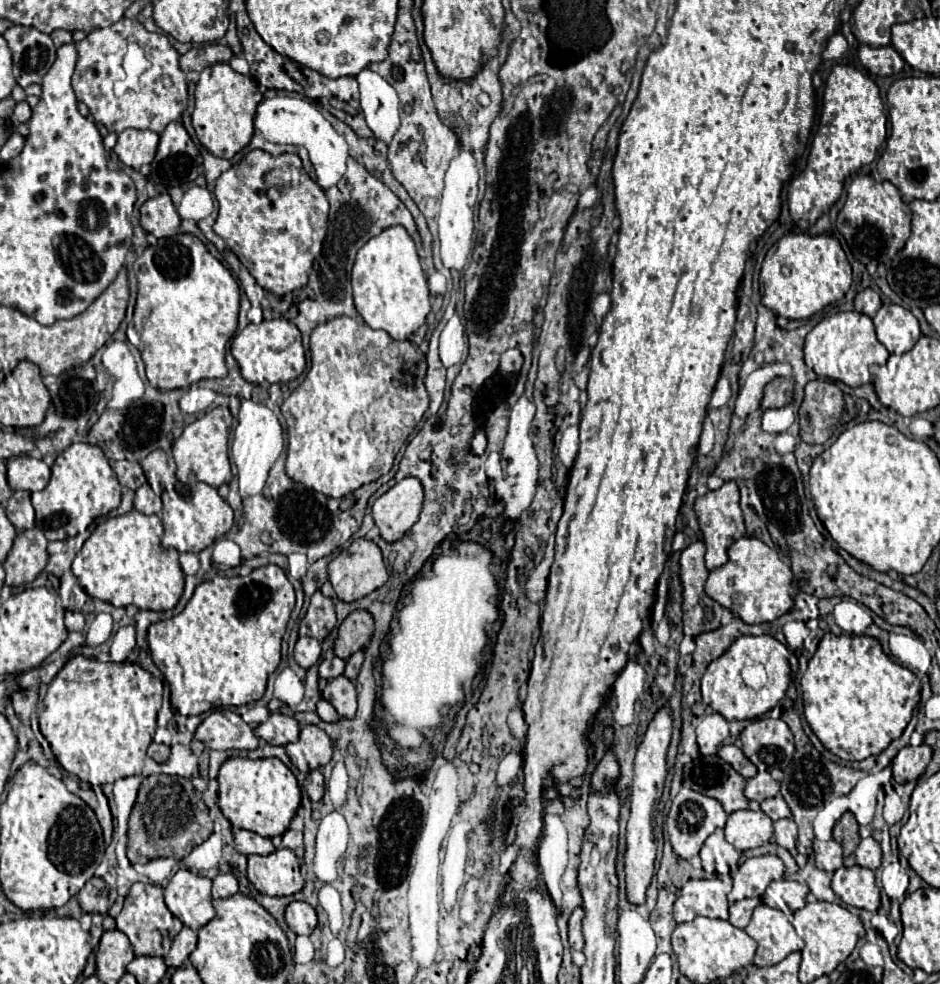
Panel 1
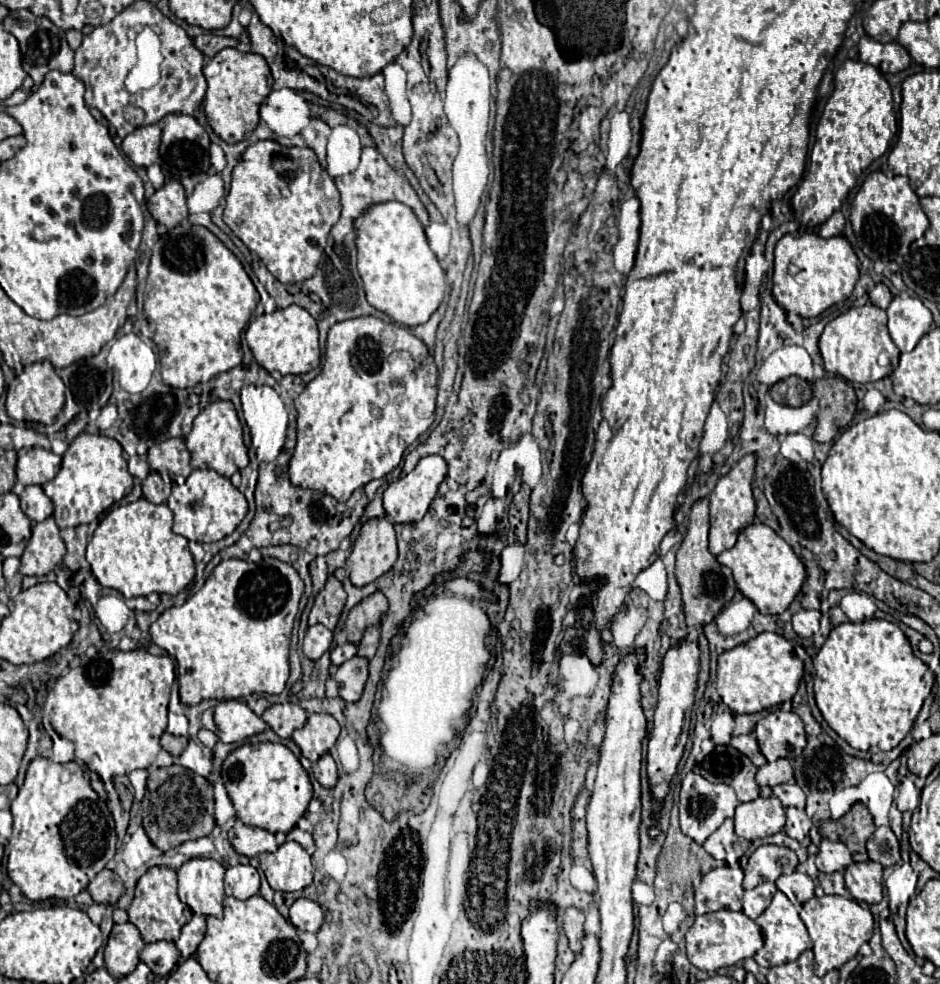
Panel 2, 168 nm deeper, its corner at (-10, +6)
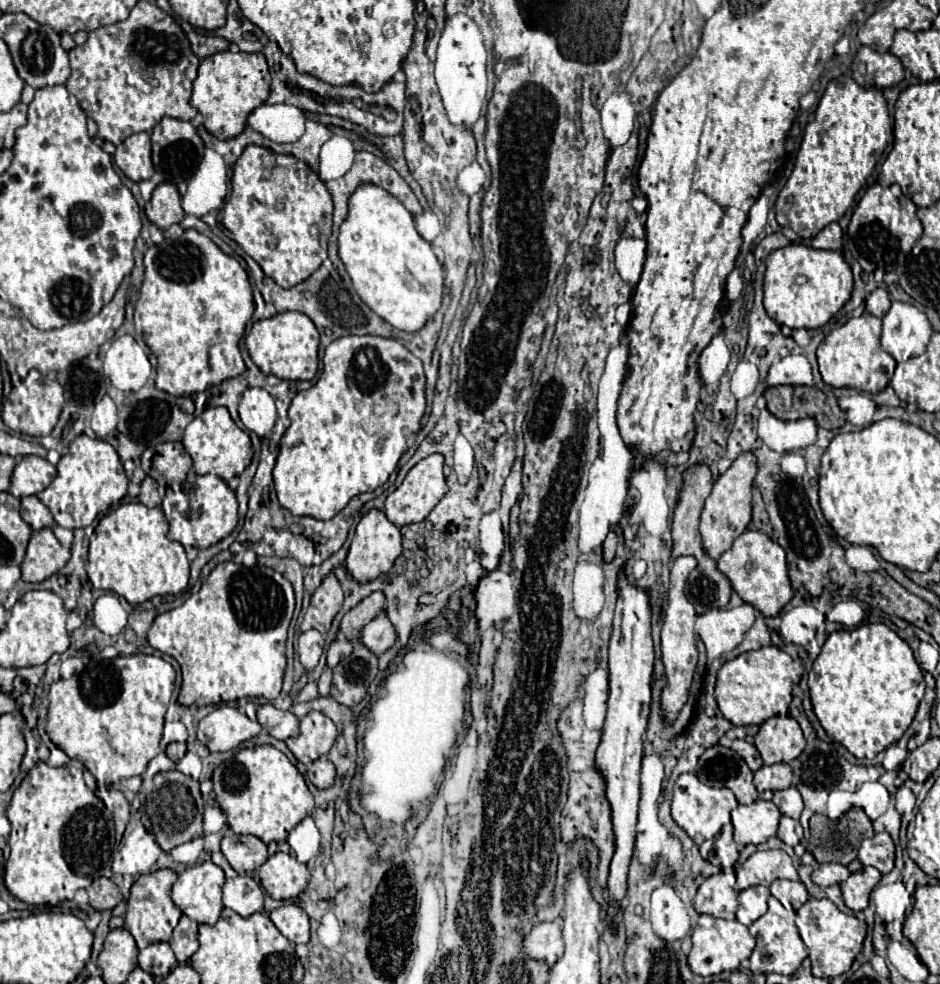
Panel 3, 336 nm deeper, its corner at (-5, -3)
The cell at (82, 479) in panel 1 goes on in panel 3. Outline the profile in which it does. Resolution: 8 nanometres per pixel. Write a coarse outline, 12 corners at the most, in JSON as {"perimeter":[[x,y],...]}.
{"perimeter":[[79,435],[39,493],[63,529],[121,503],[117,451]]}

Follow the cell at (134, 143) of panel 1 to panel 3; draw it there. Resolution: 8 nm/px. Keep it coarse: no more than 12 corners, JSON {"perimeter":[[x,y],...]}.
{"perimeter":[[150,133],[127,137],[112,155],[131,181],[153,175]]}

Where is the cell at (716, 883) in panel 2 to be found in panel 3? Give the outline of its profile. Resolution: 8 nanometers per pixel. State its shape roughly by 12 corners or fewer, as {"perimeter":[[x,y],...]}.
{"perimeter":[[733,871],[705,879],[693,899],[695,911],[735,919]]}

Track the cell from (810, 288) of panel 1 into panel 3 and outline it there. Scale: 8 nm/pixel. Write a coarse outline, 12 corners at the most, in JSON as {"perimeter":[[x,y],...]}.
{"perimeter":[[803,243],[767,257],[777,325],[821,327],[851,299],[839,251]]}

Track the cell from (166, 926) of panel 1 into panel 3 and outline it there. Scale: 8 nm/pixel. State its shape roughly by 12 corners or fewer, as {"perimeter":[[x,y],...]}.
{"perimeter":[[171,869],[141,875],[125,929],[137,947],[171,941],[181,911]]}

